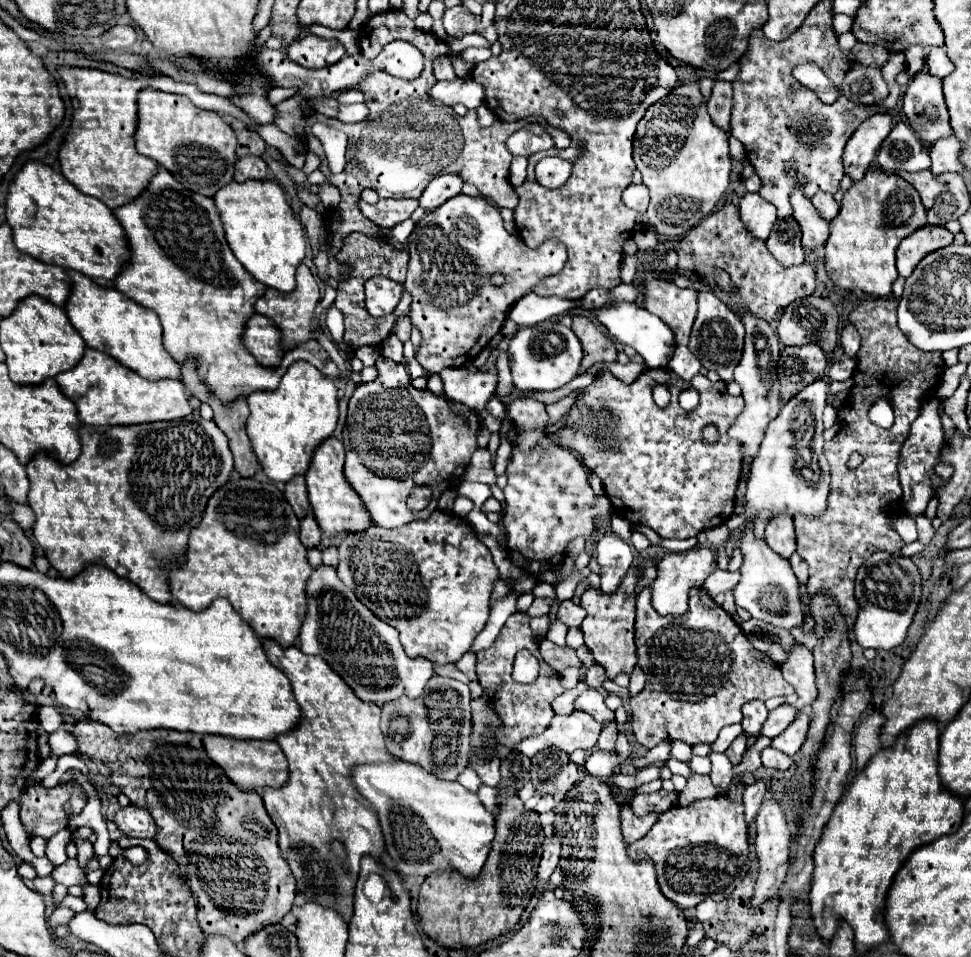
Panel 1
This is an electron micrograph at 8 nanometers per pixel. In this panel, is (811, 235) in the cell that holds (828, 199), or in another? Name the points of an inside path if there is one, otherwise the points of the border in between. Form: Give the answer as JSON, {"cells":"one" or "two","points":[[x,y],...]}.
{"cells":"two","points":[[811,199],[812,204],[820,213],[820,216],[822,216],[822,218],[825,218],[829,223]]}

